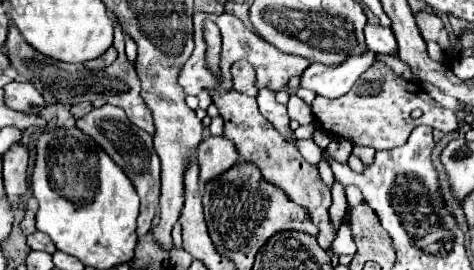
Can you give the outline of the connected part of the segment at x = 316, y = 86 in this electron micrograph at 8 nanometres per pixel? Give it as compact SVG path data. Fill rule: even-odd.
M374 52L348 58L340 66L326 66L312 62L300 76L300 88L308 88L324 98L338 98L346 94L358 76L374 62Z

